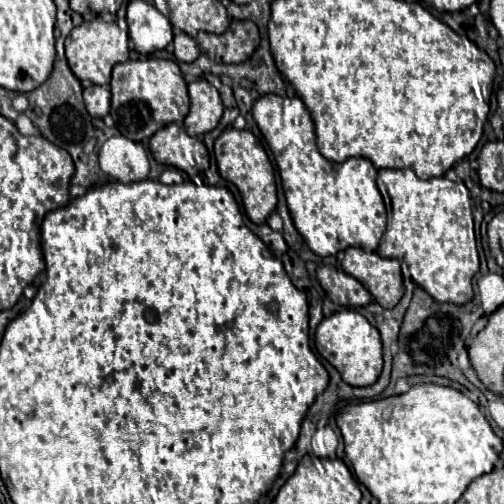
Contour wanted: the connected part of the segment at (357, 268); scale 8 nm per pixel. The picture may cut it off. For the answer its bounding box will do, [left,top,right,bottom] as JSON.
[342,248,404,308]

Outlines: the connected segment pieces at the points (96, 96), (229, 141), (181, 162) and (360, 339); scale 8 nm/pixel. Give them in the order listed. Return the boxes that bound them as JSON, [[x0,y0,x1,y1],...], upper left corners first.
[[84,84,110,118],[214,128,276,224],[150,124,210,176],[314,310,382,386]]

